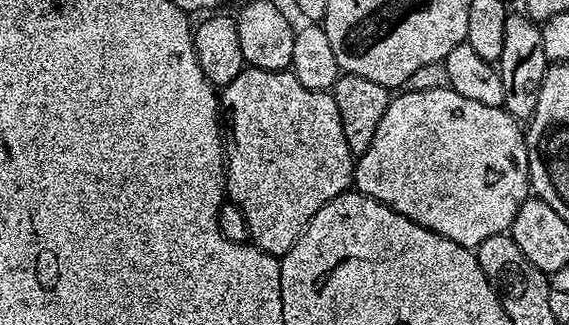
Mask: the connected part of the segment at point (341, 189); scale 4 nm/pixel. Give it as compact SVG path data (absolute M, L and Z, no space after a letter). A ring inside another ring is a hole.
M249 66L241 70L239 76L231 80L231 84L220 87L219 114L227 131L225 188L228 201L235 203L243 212L243 216L247 216L247 228L252 245L274 256L283 255L293 247L295 240L299 240L299 236L305 231L315 212L319 212L319 208L323 208L327 200L335 200L335 196L346 193L354 185L355 155L351 152L351 148L347 148L347 136L343 136L343 120L339 120L339 108L335 108L335 100L330 91L303 88L303 84L299 84L299 80L289 70L264 70Z

